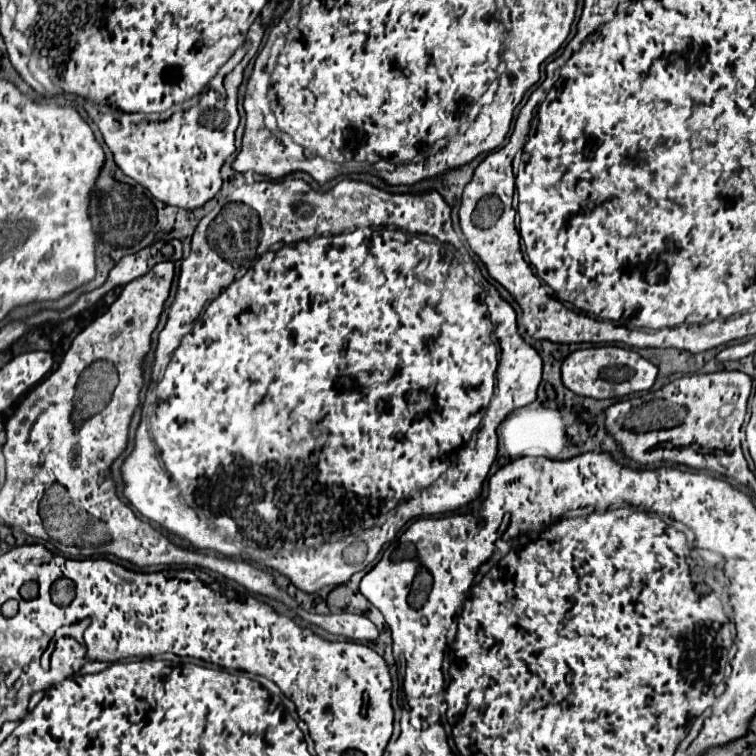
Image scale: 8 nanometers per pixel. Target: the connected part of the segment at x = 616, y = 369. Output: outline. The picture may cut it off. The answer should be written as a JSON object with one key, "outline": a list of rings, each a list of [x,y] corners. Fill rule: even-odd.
{"outline":[[[600,346],[572,352],[562,364],[562,380],[568,390],[590,398],[622,398],[634,392],[648,392],[658,376],[658,368],[632,348]]]}

